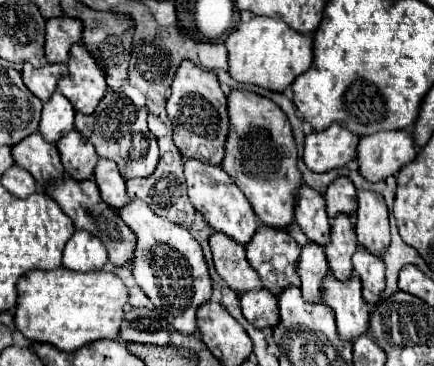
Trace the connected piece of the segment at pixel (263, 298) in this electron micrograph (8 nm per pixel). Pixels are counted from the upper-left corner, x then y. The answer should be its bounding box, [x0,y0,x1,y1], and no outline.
[241,289,279,329]

